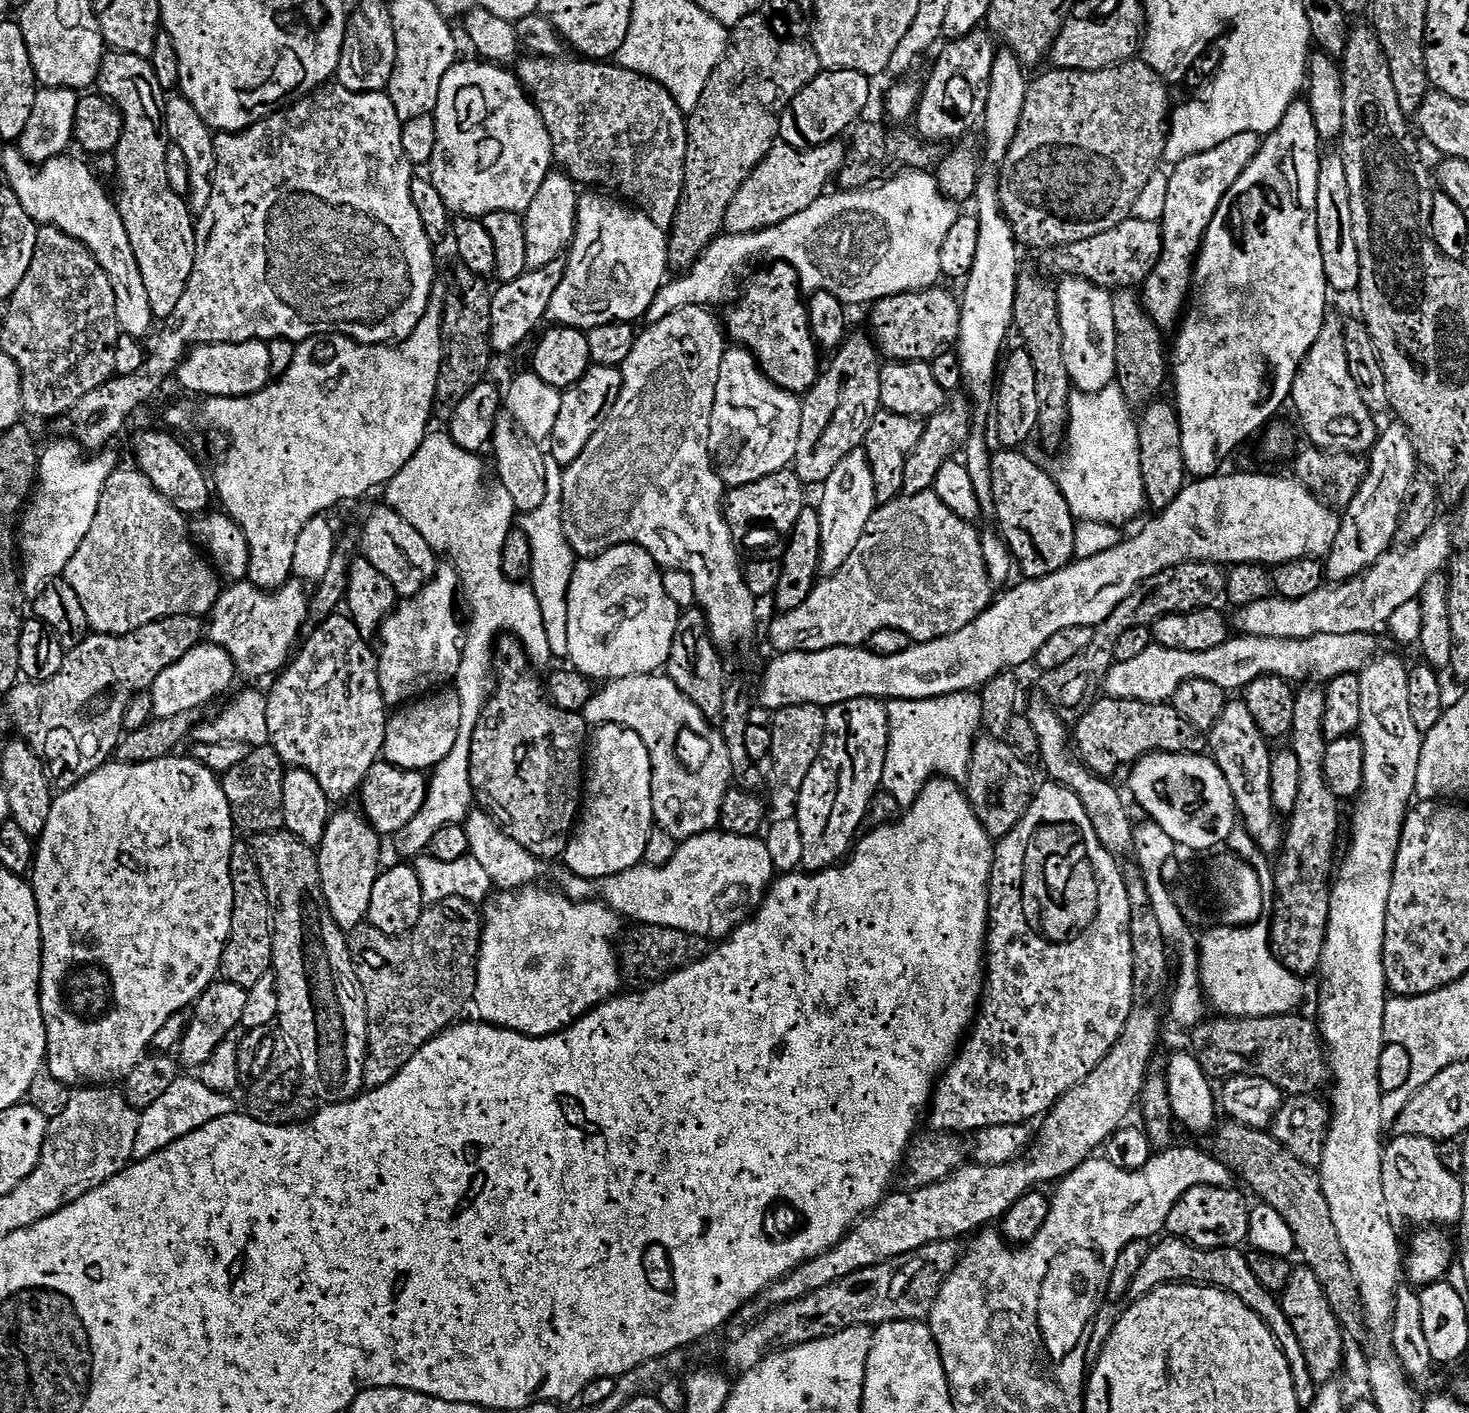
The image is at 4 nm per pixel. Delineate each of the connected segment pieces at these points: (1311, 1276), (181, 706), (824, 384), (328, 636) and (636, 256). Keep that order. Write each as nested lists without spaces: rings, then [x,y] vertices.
[[[1306,1266],[1293,1267],[1290,1274],[1290,1286],[1282,1294],[1284,1313],[1294,1326],[1294,1334],[1298,1334],[1298,1342],[1302,1346],[1302,1354],[1306,1354],[1306,1366],[1310,1366],[1310,1378],[1314,1378],[1316,1385],[1329,1384],[1331,1380],[1337,1379],[1341,1374],[1340,1367],[1344,1364],[1344,1340],[1346,1333],[1340,1327],[1334,1310],[1330,1310],[1330,1302],[1326,1302],[1326,1294],[1322,1290],[1322,1282],[1318,1282],[1318,1274]]]
[[[201,642],[196,647],[190,649],[185,656],[178,658],[158,678],[151,686],[153,696],[153,717],[174,718],[174,714],[183,712],[195,713],[196,708],[211,702],[215,696],[220,696],[232,684],[232,679],[237,679],[238,673],[236,663],[219,646],[211,642]]]
[[[849,335],[840,345],[832,361],[827,361],[816,385],[802,400],[802,434],[798,438],[798,454],[794,470],[806,486],[823,485],[834,474],[834,466],[863,445],[872,419],[881,411],[880,370],[882,357],[871,335]]]
[[[347,614],[330,617],[303,644],[291,663],[279,673],[272,692],[267,693],[268,744],[288,768],[301,768],[314,774],[329,801],[348,800],[351,796],[353,799],[363,786],[366,774],[370,774],[372,767],[381,759],[390,719],[390,705],[384,700],[380,685],[378,656],[373,645],[372,648],[368,645],[371,643]]]
[[[596,190],[585,193],[578,202],[576,236],[572,239],[570,255],[564,266],[562,286],[558,286],[558,290],[554,290],[554,298],[550,298],[547,319],[562,328],[581,330],[607,324],[632,324],[639,316],[640,319],[647,317],[648,307],[666,283],[667,272],[670,272],[668,233],[658,230],[658,226],[654,226],[654,222],[650,222],[644,212],[611,195]]]

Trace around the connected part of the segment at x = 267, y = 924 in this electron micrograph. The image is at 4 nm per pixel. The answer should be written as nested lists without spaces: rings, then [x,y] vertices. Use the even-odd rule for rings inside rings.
[[[237,842],[230,858],[232,885],[234,886],[234,910],[232,925],[224,953],[220,959],[219,975],[227,983],[252,988],[258,978],[269,975],[272,967],[272,904],[262,882],[262,874],[256,865],[249,845]]]

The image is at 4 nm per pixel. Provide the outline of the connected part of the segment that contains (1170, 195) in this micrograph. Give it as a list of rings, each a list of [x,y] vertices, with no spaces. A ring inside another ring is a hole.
[[[1261,133],[1234,134],[1234,138],[1226,138],[1226,142],[1214,146],[1214,150],[1194,154],[1171,169],[1162,221],[1164,249],[1158,266],[1154,266],[1150,278],[1142,285],[1144,307],[1161,330],[1175,329],[1181,323],[1194,288],[1194,269],[1210,222],[1224,201],[1225,194],[1232,189],[1234,182],[1238,182],[1250,161],[1260,153],[1261,143]]]

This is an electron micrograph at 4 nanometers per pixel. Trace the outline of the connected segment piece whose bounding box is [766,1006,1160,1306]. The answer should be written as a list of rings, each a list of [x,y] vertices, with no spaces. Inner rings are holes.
[[[1148,1006],[1133,1010],[1130,1018],[1126,1018],[1124,1033],[1110,1054],[1098,1062],[1096,1069],[1082,1084],[1074,1086],[1056,1101],[1056,1105],[1043,1117],[1040,1137],[1037,1140],[1035,1137],[1030,1148],[1032,1161],[1017,1158],[1002,1166],[968,1162],[934,1186],[900,1190],[897,1196],[889,1195],[875,1212],[858,1221],[829,1252],[806,1261],[801,1268],[795,1268],[789,1276],[776,1281],[766,1293],[767,1303],[775,1306],[802,1300],[814,1290],[822,1290],[822,1286],[830,1286],[830,1282],[846,1278],[846,1274],[878,1266],[939,1240],[959,1241],[960,1236],[971,1237],[991,1225],[988,1224],[991,1220],[1003,1220],[1006,1210],[1037,1186],[1048,1186],[1044,1184],[1051,1185],[1069,1176],[1095,1153],[1092,1152],[1095,1148],[1103,1149],[1108,1139],[1125,1127],[1127,1120],[1124,1119],[1131,1112],[1133,1115],[1144,1089],[1144,1080],[1157,1055],[1156,1043],[1160,1040],[1160,1016],[1152,1011],[1156,1010]]]

